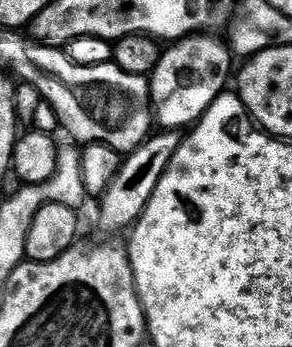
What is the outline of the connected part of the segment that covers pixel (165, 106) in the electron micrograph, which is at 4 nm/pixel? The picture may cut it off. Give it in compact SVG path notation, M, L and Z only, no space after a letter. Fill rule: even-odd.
M194 34L187 36L183 40L170 43L161 53L159 66L153 71L151 77L151 99L155 109L155 120L162 129L165 130L185 130L196 125L197 121L205 115L215 98L226 91L225 84L234 75L233 63L235 57L224 39L216 40L209 34Z

